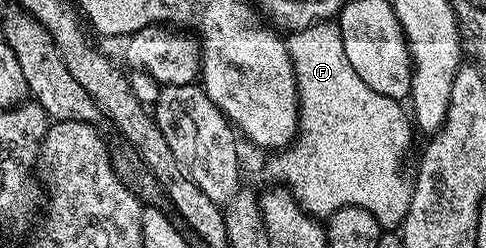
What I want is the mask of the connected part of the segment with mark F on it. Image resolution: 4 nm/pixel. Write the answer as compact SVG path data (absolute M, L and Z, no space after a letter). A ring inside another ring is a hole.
M335 21L315 22L313 26L307 26L301 30L291 31L287 35L288 55L292 61L294 68L294 76L296 77L296 99L300 101L300 120L296 128L296 137L284 147L283 150L277 150L271 155L272 158L265 164L264 170L273 179L273 183L279 184L285 190L289 190L294 196L294 200L308 214L315 216L317 219L327 219L335 210L341 210L347 206L357 206L358 208L366 208L380 222L381 227L396 228L401 225L406 216L406 212L410 208L410 200L412 199L412 182L404 174L400 174L400 161L404 158L404 153L408 150L408 144L414 135L413 127L410 125L409 115L406 113L405 107L399 101L390 99L389 96L382 96L381 93L374 92L373 88L368 88L362 82L361 77L354 72L350 63L346 60L345 49L342 44L342 36Z

